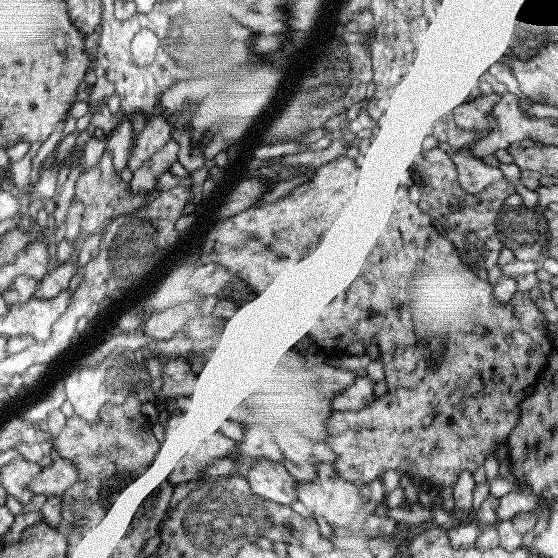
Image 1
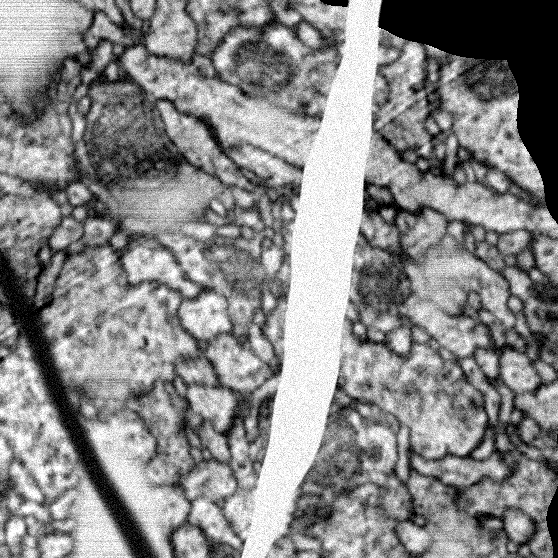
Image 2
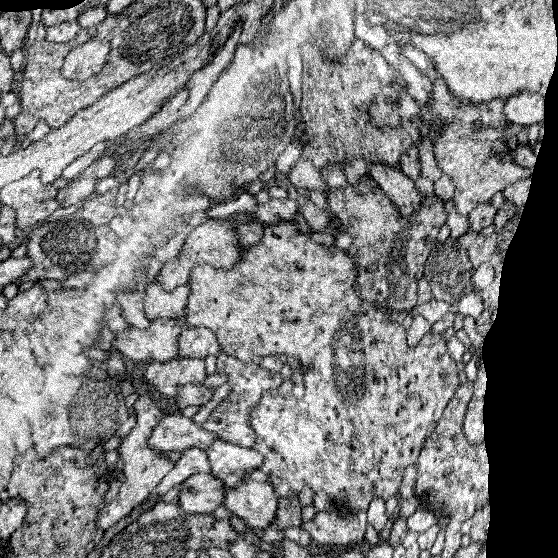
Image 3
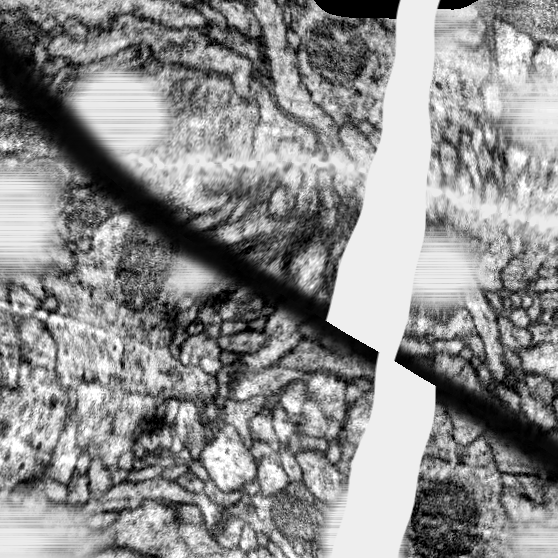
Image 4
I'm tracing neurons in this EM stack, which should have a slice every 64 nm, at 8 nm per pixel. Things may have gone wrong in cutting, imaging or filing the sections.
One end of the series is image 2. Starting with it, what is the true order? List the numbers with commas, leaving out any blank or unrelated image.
2, 3, 1, 4

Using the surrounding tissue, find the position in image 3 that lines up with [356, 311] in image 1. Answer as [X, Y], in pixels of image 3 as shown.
[277, 327]

